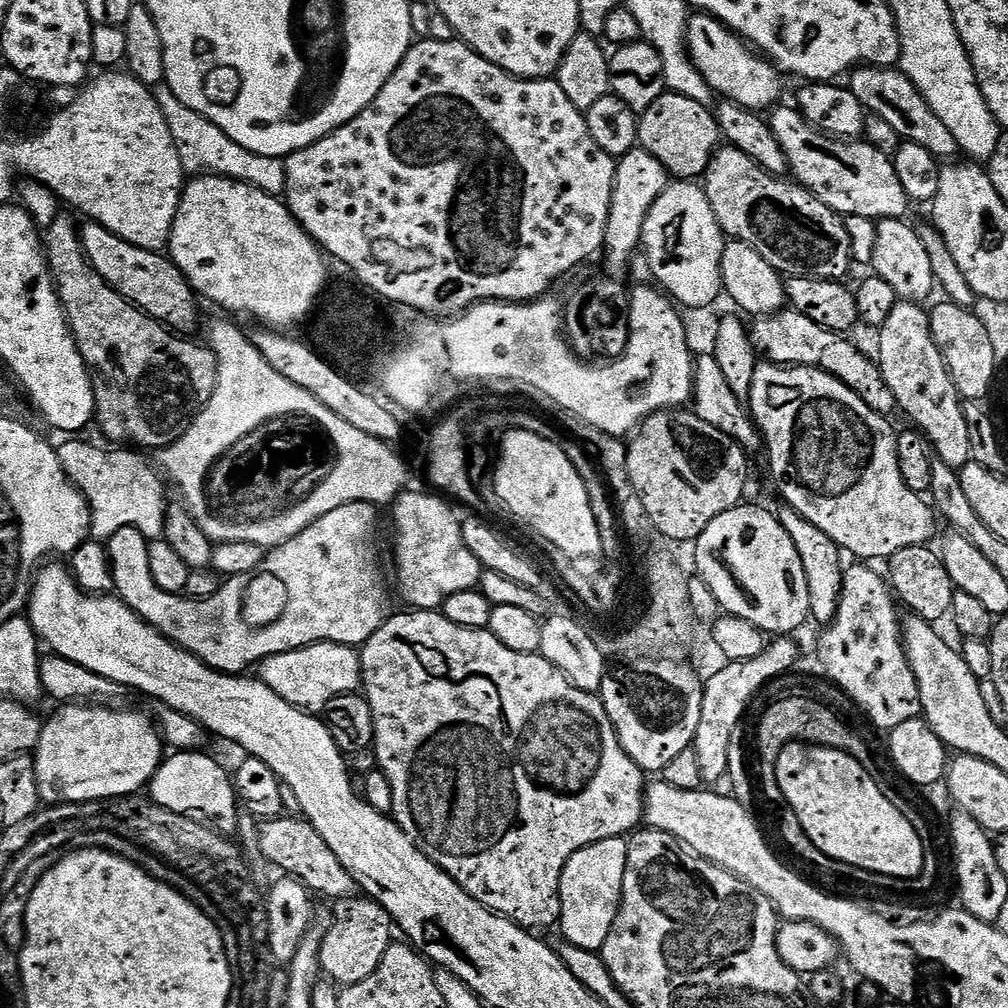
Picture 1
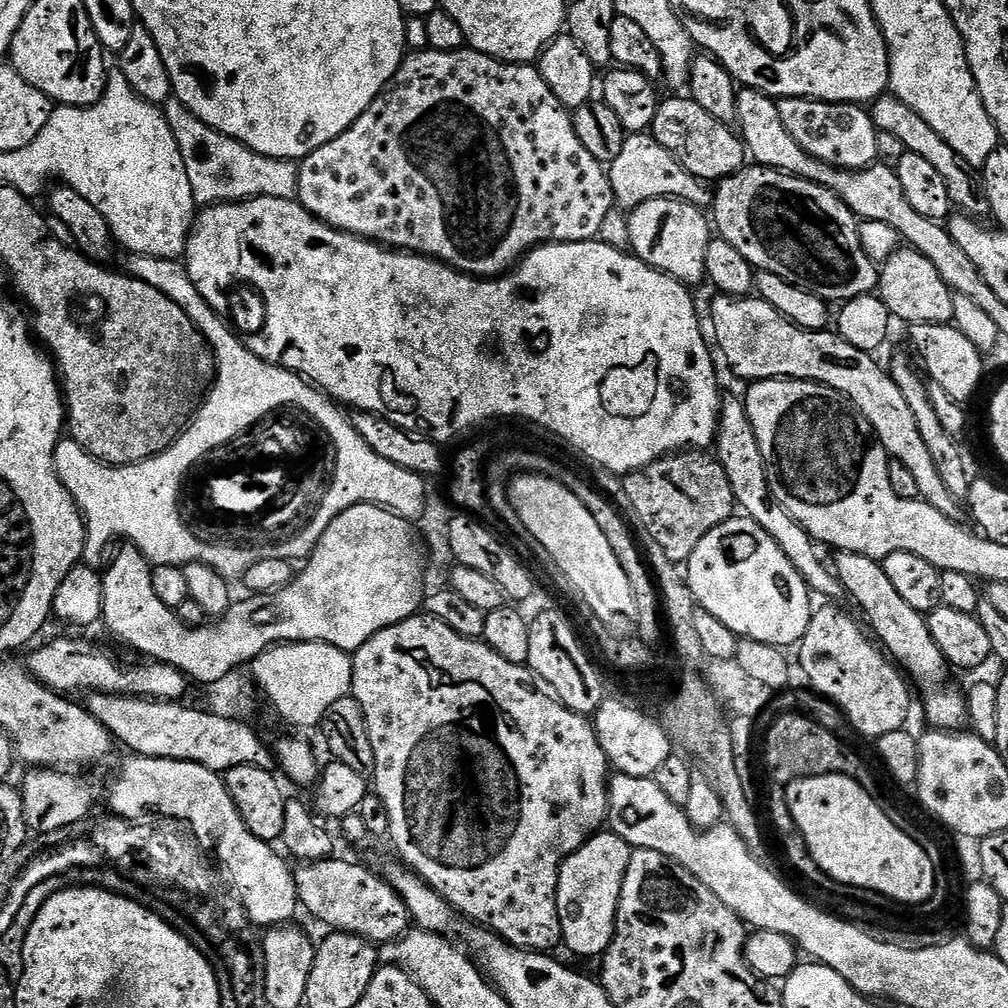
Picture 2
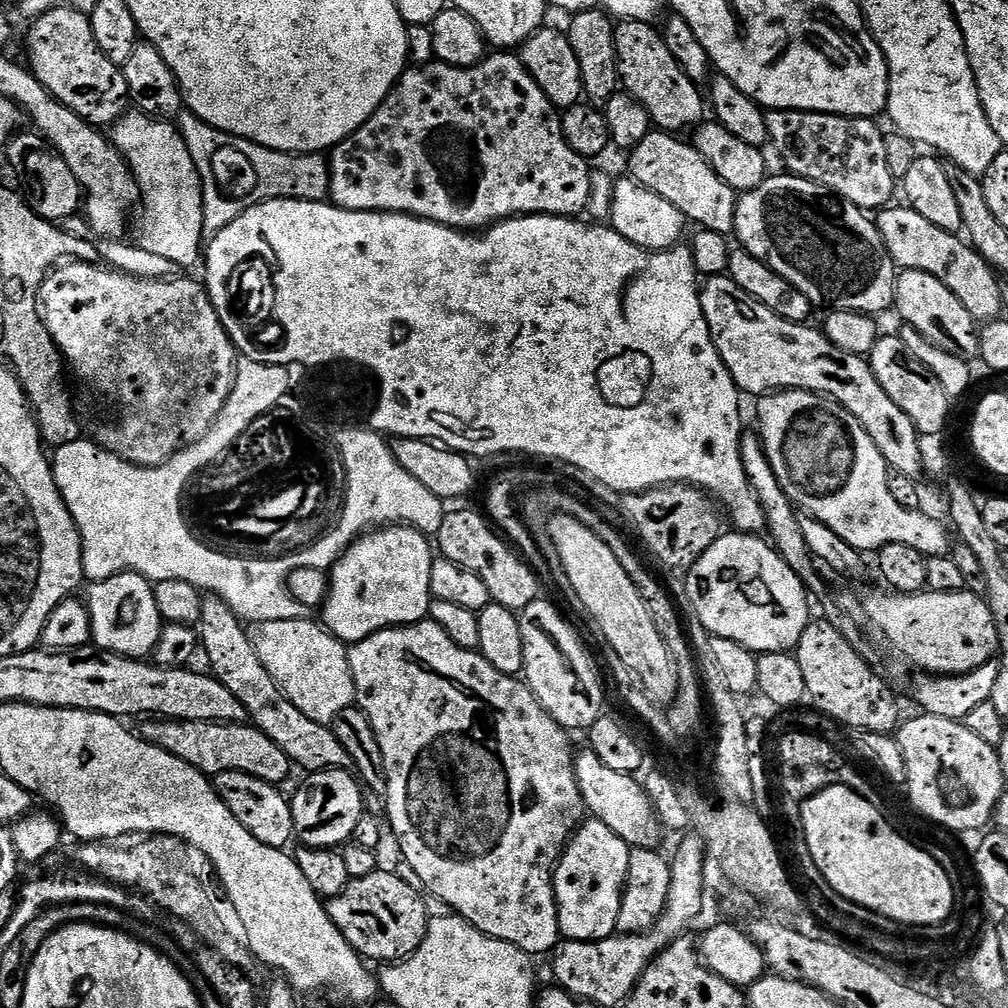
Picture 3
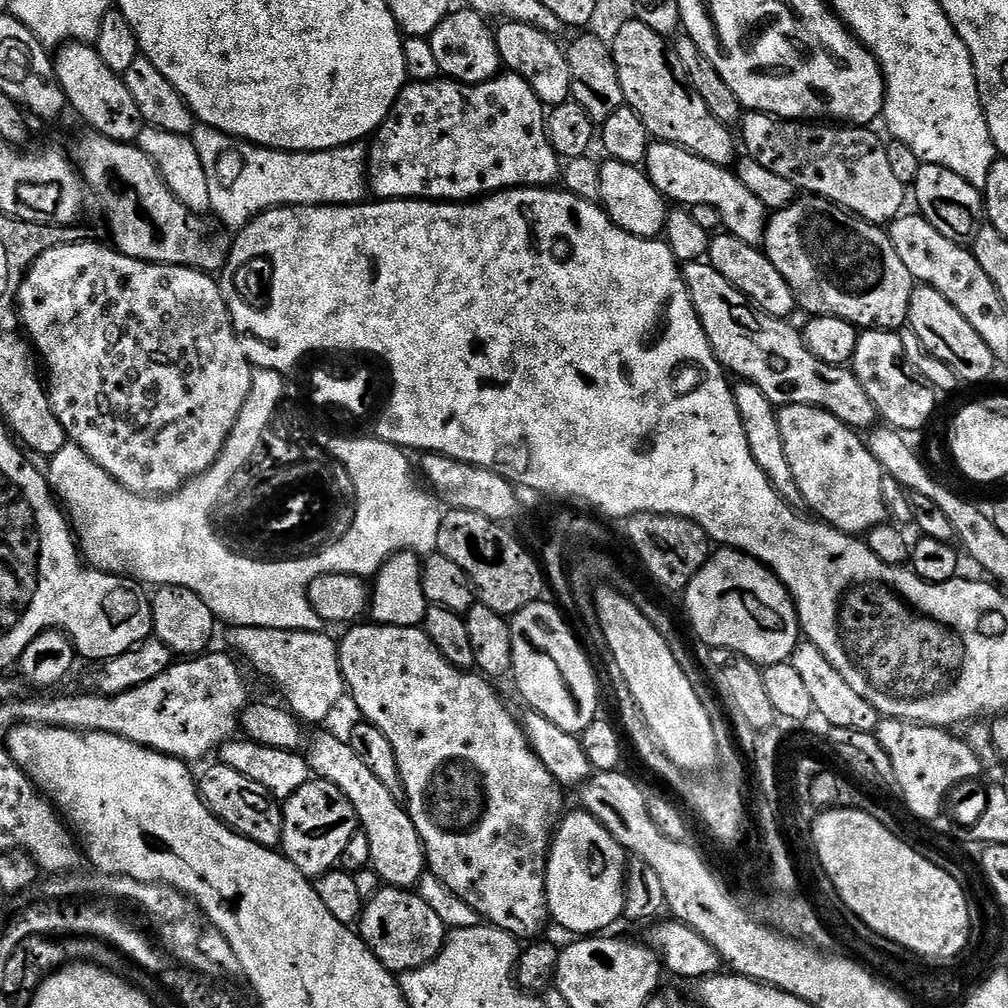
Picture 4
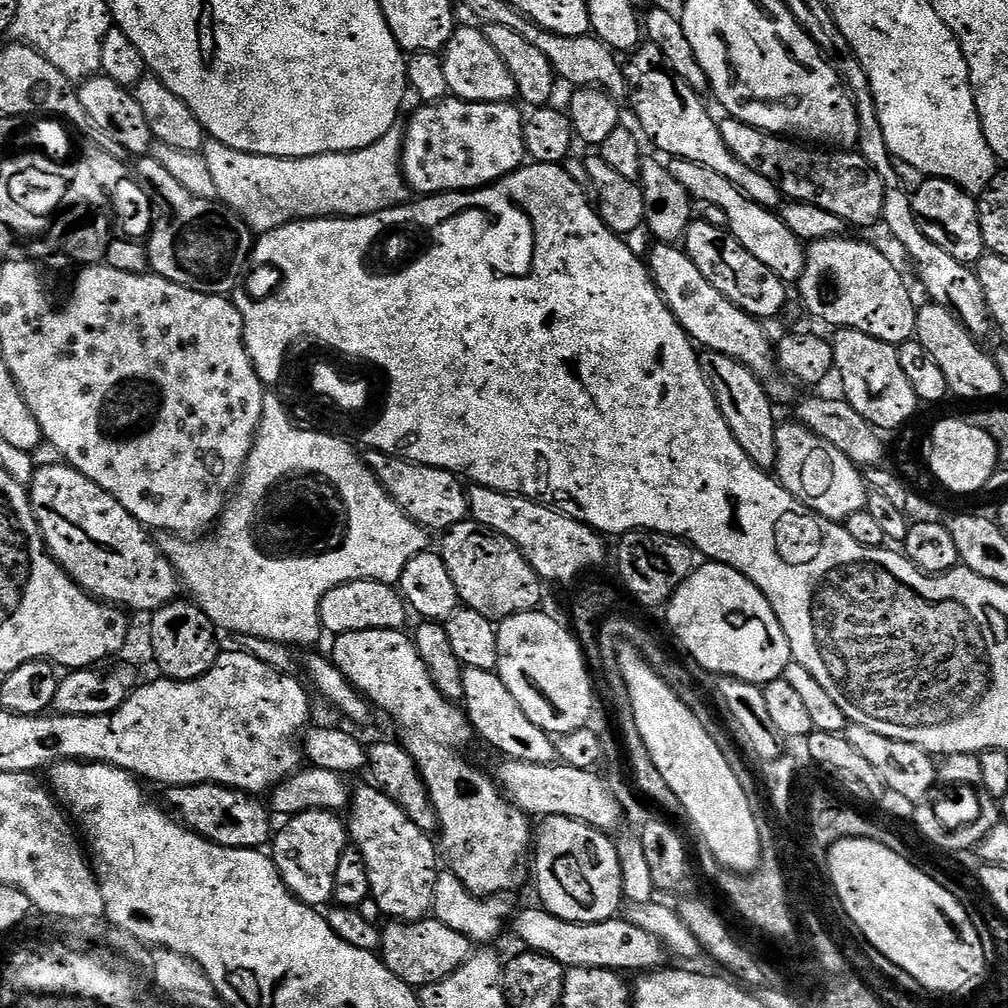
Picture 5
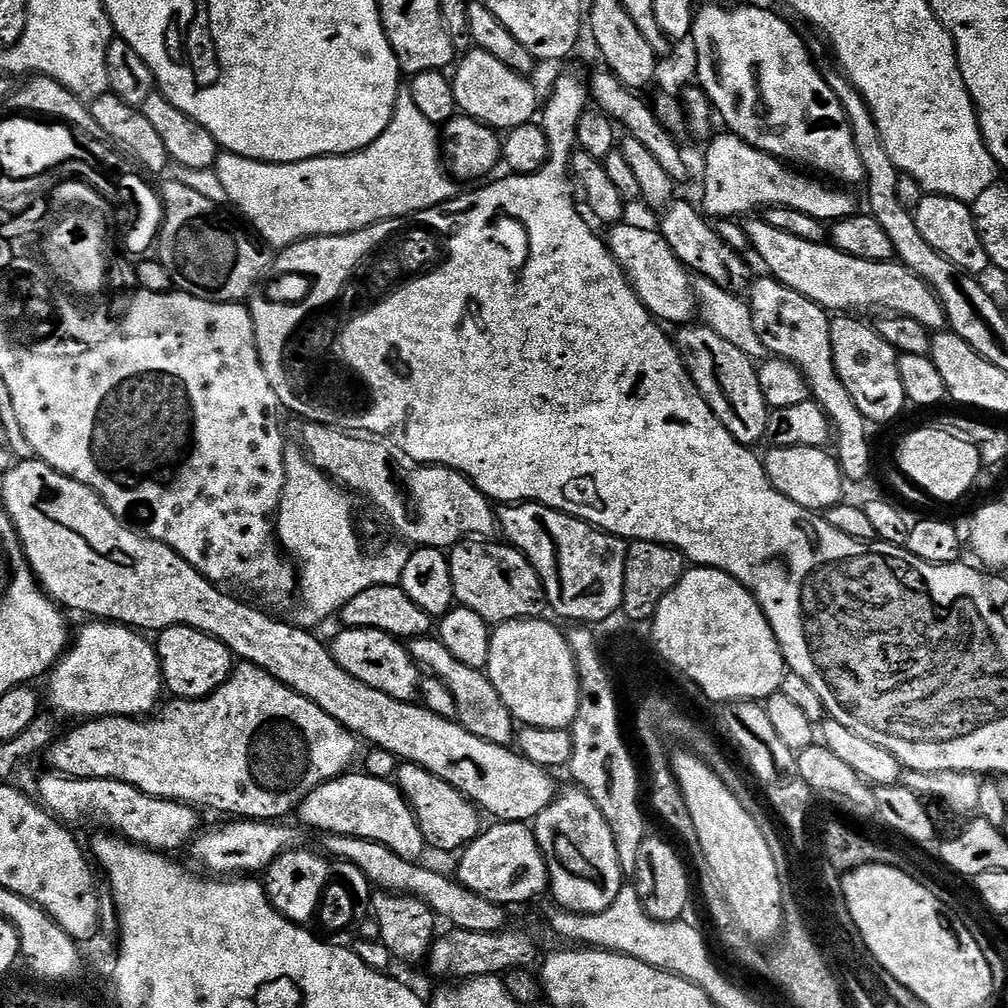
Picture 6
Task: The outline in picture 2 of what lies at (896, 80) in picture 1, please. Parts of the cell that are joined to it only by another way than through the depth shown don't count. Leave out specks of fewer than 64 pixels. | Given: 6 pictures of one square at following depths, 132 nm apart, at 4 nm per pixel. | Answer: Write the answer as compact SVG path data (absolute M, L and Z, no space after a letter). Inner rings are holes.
M885 94L873 100L870 113L879 131L895 134L901 140L905 152L919 154L920 157L926 158L926 162L936 167L938 174L942 174L946 182L946 190L950 190L953 209L959 210L963 215L977 218L989 215L990 202L984 193L981 173L974 166L970 166L970 162L966 162L966 158L962 158L962 154L958 154L958 150L954 150L954 146L950 146L950 142L946 142L942 134L937 134L934 126L930 126L926 118L922 118L922 114L916 114L910 106L906 106L906 102L902 102L891 94Z

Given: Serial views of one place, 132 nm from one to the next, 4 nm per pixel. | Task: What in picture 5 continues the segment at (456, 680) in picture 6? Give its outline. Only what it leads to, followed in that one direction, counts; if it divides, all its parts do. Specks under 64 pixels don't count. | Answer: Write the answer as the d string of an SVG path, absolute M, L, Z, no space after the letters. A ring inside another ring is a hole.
M464 669L464 698L462 707L467 715L468 723L471 724L473 733L480 736L492 748L501 752L501 757L510 760L521 760L531 764L555 764L558 757L556 754L556 740L547 732L543 732L526 714L522 706L514 702L514 694L506 690L502 678L495 672L486 670Z

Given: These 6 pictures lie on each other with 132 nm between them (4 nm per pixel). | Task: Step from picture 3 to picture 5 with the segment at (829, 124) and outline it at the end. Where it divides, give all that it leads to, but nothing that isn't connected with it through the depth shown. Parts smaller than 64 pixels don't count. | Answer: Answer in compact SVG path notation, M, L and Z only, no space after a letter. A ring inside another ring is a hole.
M731 118L721 119L719 125L722 138L734 155L762 178L770 178L770 182L774 182L774 186L778 186L789 201L822 206L822 210L838 214L838 218L849 225L872 226L881 221L885 188L875 170L859 152L828 151L816 146L805 146L795 139L763 132L746 122Z

